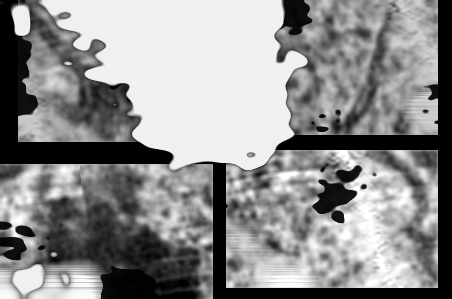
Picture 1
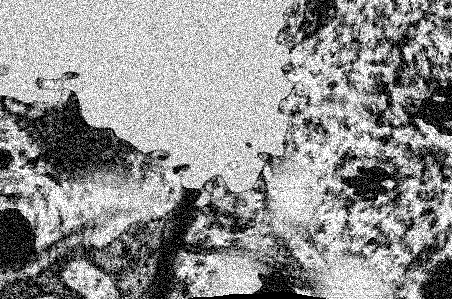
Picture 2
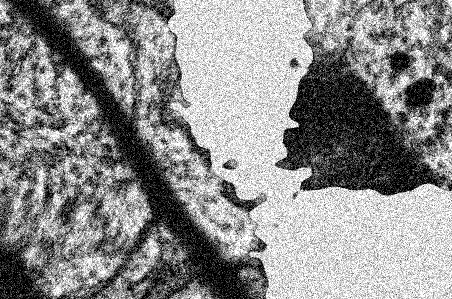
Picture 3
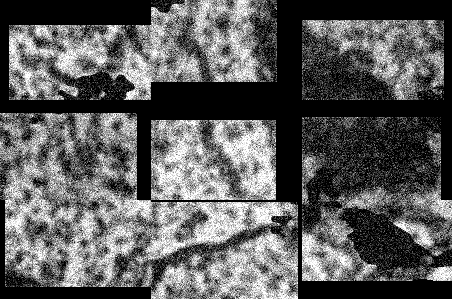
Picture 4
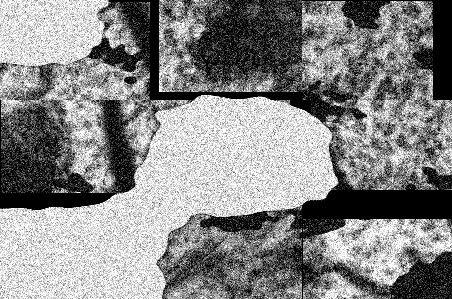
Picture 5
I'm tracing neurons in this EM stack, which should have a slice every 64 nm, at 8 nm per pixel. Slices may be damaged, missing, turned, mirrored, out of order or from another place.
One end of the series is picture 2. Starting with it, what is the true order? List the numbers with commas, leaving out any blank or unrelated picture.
2, 1, 4, 5, 3

